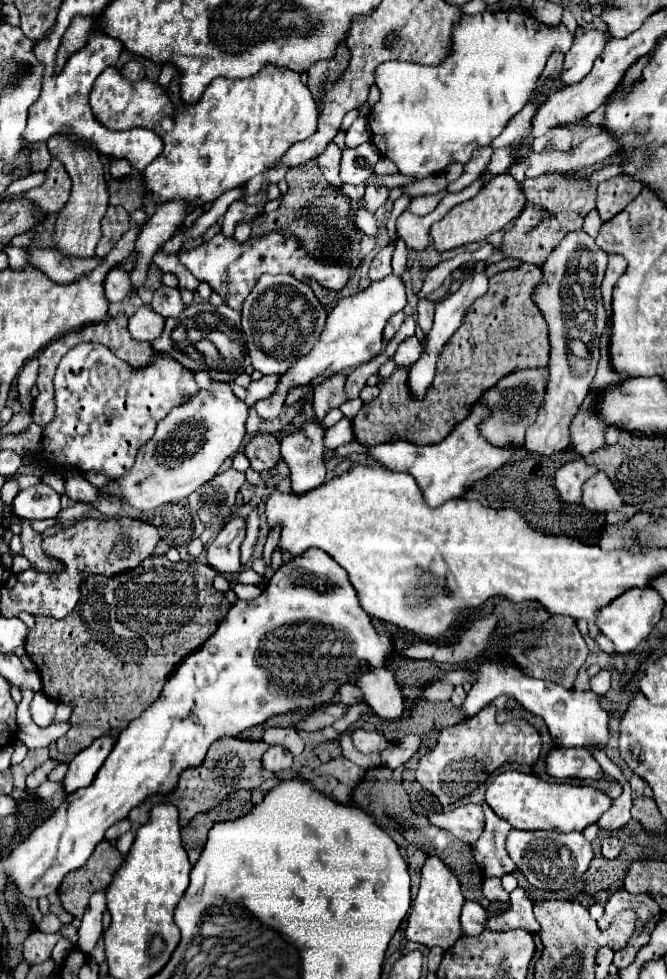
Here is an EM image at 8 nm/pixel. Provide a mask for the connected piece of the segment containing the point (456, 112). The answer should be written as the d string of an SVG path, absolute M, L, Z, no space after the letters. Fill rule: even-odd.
M527 9L463 15L461 23L457 23L453 31L453 51L441 67L425 67L411 61L385 61L377 67L381 99L371 107L367 121L373 135L383 135L385 157L397 163L401 175L425 179L433 173L441 173L449 163L465 165L475 149L489 145L497 135L501 135L509 119L525 107L551 51L561 49L565 53L569 47L571 35L565 25L547 27Z

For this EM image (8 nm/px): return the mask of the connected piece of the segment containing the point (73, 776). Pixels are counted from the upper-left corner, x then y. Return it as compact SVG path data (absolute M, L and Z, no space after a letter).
M107 735L107 739L97 739L97 743L93 743L93 747L77 753L75 759L69 763L69 771L63 779L63 793L71 795L73 791L87 787L95 779L99 767L107 759L111 747L113 747L113 735Z

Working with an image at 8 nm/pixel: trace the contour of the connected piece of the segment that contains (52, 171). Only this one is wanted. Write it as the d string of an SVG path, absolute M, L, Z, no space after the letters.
M53 159L49 169L45 171L45 183L17 197L27 197L35 201L45 213L57 213L65 207L65 203L69 201L69 195L71 195L71 179L65 167L57 159Z

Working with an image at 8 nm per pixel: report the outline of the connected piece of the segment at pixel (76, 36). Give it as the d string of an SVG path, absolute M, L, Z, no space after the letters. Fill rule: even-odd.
M77 15L77 17L71 21L71 25L67 27L67 31L65 31L65 35L63 35L61 47L59 47L59 51L57 51L57 59L55 59L55 75L65 67L69 55L73 55L75 51L79 51L81 47L87 45L89 35L91 35L93 29L95 29L93 17Z

